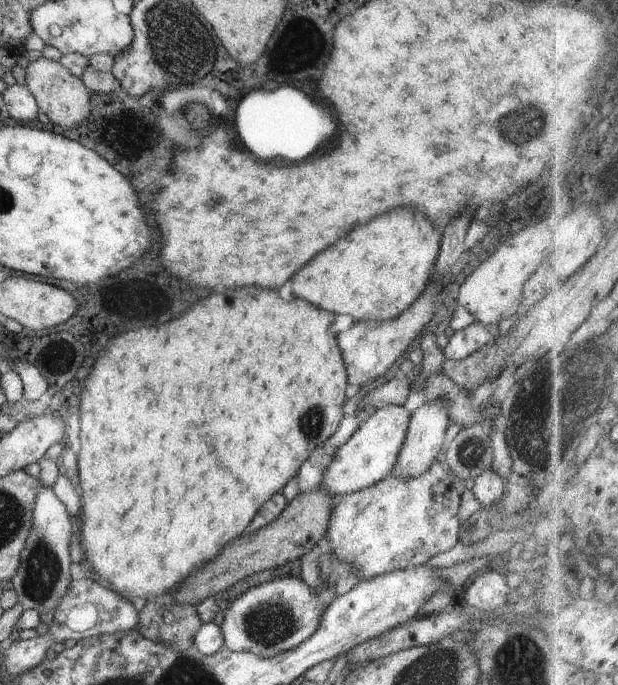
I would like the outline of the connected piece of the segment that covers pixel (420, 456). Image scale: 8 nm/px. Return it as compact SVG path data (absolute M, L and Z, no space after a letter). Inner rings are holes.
M425 403L411 415L404 444L391 470L391 476L409 481L423 475L436 460L441 460L441 450L446 447L445 432L450 424L447 408L438 403Z

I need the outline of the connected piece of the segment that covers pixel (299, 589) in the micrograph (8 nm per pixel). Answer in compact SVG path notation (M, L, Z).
M293 575L275 578L269 582L251 587L238 596L230 604L230 608L225 610L225 619L219 626L224 637L223 646L232 652L246 651L266 658L279 655L282 651L296 648L296 646L317 631L325 608L337 596L338 593L335 592L335 585L329 585L324 581L320 587L315 589L308 586L303 577L297 578Z

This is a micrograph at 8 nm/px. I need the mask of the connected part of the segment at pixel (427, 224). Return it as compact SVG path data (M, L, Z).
M398 208L376 216L364 226L354 228L350 234L340 238L332 248L320 252L314 260L304 266L292 282L292 294L310 302L312 306L324 308L334 314L350 314L354 320L381 321L396 318L403 310L411 307L423 293L424 287L433 277L440 248L442 232L432 226L428 216L414 208Z

